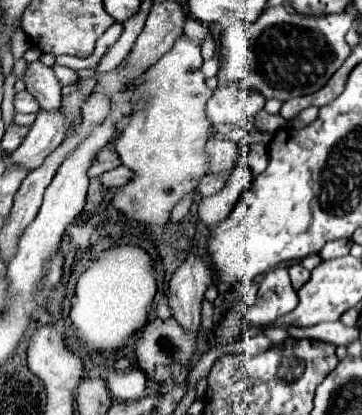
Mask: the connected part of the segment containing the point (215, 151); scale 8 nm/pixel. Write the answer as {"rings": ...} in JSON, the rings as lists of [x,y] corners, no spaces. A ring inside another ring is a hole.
{"rings":[[[212,137],[206,143],[206,151],[210,155],[210,173],[220,173],[232,169],[238,159],[238,145],[234,141],[226,141],[222,137]]]}

